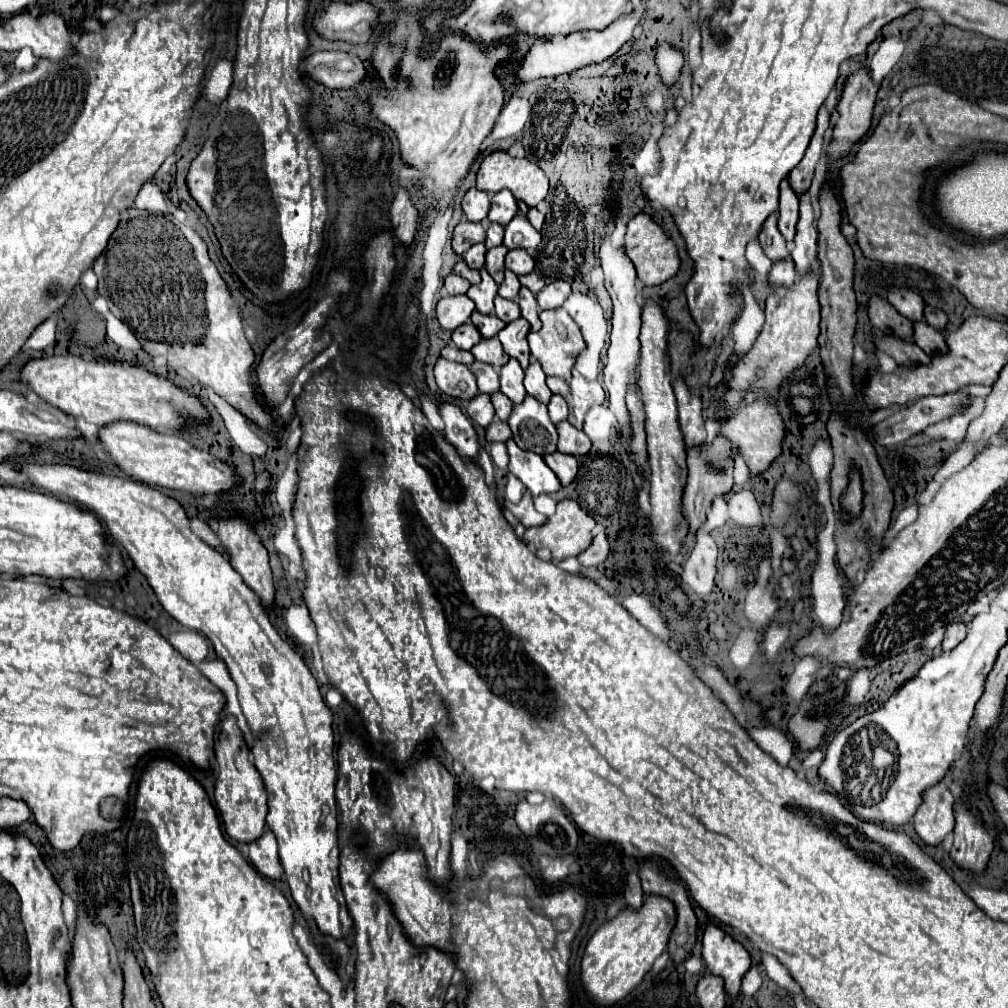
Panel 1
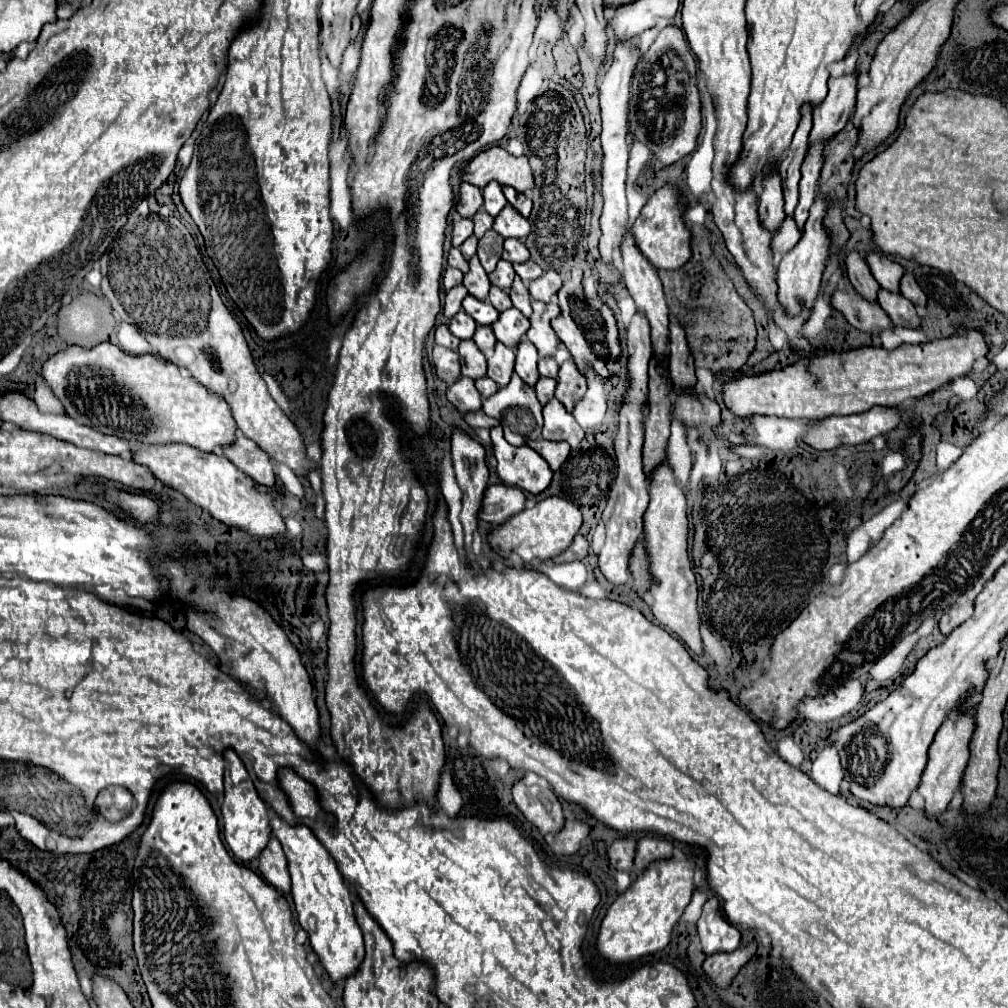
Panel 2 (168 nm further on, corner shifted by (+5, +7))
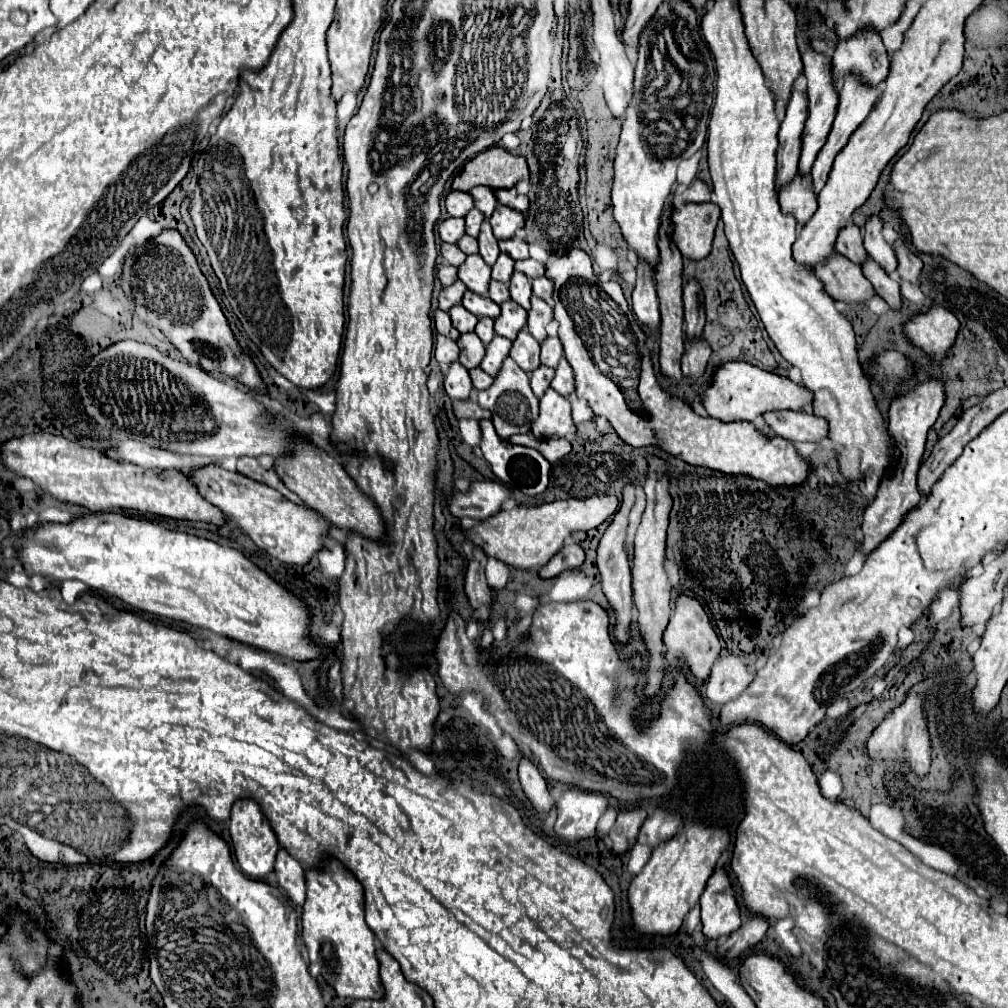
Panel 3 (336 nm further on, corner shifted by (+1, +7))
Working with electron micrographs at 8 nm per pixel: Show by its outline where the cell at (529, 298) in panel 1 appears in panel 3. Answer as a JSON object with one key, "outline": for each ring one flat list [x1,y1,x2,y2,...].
{"outline":[[514,272,512,274,512,280,508,284,510,288,510,298,514,302,518,302,524,310,530,310,530,296,532,296,532,290,530,290,530,280,522,274,522,272]]}

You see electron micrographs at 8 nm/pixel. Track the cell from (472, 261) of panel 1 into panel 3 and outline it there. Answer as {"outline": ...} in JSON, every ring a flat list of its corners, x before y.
{"outline":[[464,234,464,236,458,240,458,248,460,248,464,254,476,254,476,252,478,252,478,242,476,242,476,238]]}

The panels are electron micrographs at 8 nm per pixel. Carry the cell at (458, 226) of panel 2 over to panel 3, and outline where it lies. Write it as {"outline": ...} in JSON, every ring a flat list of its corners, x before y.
{"outline":[[446,218,438,224,438,234,442,242,456,244,464,236,464,218]]}

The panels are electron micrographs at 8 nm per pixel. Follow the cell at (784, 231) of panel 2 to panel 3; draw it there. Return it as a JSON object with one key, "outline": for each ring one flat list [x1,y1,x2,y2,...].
{"outline":[[796,174,790,184,782,186,780,206,800,224,806,224,812,218,818,208,818,198,814,190,810,190,810,174]]}

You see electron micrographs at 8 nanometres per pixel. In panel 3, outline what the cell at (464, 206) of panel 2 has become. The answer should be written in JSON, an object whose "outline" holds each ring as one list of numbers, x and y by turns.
{"outline":[[458,190,448,192,444,204,446,204,446,214,448,216,464,216,470,208,474,208,472,196,468,192,458,192]]}

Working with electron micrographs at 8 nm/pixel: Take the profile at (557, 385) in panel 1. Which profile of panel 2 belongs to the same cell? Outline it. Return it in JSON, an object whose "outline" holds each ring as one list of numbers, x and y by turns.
{"outline":[[540,358,538,372,540,372,540,376,556,378,558,376,558,364,556,364,556,360,554,358]]}

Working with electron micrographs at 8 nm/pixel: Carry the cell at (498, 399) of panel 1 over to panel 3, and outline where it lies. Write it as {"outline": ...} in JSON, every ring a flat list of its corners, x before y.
{"outline":[[480,366,474,368,474,370,470,370,470,380,472,380,472,386,474,386,476,390,486,390,486,388,494,382,494,378,488,376]]}

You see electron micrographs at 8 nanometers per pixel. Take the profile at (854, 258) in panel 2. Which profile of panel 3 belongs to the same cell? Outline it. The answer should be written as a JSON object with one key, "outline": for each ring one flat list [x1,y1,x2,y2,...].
{"outline":[[848,222,840,232,838,232,838,240,834,246,840,254,844,254,846,258,850,258,856,264,862,264,862,260,868,256,864,246,862,246,862,234,860,228,852,222]]}

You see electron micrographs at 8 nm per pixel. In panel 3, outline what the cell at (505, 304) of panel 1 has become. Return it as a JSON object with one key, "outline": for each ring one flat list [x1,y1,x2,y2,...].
{"outline":[[490,280,490,286,488,286,488,296,490,296,496,304,502,304,502,302,510,300,508,286,506,286,506,284,502,284,502,282,496,282,496,280]]}

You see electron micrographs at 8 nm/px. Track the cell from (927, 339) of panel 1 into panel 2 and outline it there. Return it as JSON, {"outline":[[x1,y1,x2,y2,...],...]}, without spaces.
{"outline":[[880,290,878,302,896,326,914,328,914,330,920,328,920,316,916,312,916,306,910,300,906,300,902,294,890,294,886,290]]}

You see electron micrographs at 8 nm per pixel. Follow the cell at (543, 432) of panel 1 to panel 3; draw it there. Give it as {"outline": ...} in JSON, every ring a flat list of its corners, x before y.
{"outline":[[510,358,502,362,502,370,498,370,494,382,490,388,478,392,478,404,488,408,492,412,492,424,494,430,500,438,510,438,514,434,524,434,530,432,530,424,534,418,538,418,538,398,534,396,530,388,530,378,528,374]]}

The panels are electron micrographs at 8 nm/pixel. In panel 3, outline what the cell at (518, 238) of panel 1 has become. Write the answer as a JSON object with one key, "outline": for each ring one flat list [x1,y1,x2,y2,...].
{"outline":[[496,206,494,214,488,218,488,222,494,230,494,236,498,240,504,240,504,238,512,238,514,232,524,226,524,216,516,210,510,210,508,206]]}

